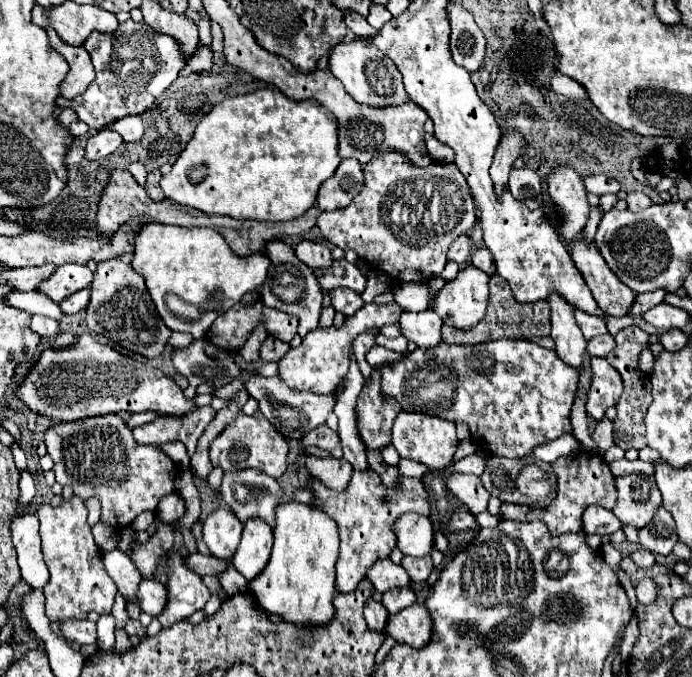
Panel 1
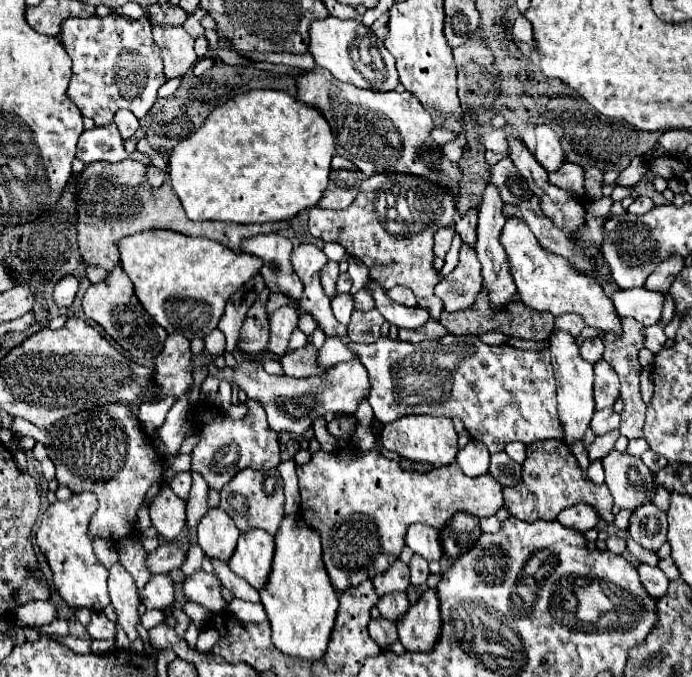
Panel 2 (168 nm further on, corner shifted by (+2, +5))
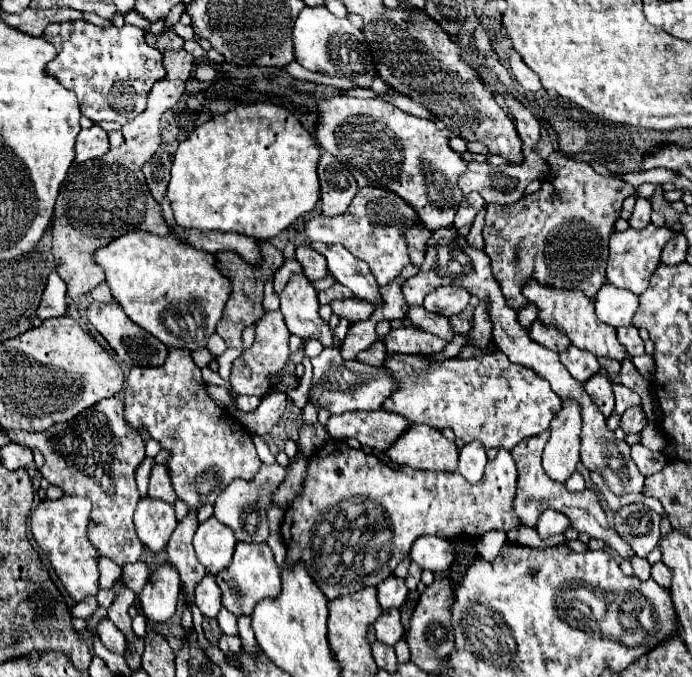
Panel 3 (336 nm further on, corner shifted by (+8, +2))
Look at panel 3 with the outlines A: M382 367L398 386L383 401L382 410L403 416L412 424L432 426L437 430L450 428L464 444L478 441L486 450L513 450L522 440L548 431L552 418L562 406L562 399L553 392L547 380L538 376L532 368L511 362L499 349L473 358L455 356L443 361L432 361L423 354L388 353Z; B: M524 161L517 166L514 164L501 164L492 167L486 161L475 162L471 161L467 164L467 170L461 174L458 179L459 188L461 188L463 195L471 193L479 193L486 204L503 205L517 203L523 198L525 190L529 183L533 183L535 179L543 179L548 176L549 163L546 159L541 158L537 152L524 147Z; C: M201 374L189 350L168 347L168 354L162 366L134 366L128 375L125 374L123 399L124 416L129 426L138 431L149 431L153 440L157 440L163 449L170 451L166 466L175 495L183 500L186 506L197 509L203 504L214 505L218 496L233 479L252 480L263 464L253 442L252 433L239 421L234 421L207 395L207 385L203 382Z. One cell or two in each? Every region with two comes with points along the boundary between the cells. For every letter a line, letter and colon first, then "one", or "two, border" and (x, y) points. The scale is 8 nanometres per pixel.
A: one
B: one
C: one

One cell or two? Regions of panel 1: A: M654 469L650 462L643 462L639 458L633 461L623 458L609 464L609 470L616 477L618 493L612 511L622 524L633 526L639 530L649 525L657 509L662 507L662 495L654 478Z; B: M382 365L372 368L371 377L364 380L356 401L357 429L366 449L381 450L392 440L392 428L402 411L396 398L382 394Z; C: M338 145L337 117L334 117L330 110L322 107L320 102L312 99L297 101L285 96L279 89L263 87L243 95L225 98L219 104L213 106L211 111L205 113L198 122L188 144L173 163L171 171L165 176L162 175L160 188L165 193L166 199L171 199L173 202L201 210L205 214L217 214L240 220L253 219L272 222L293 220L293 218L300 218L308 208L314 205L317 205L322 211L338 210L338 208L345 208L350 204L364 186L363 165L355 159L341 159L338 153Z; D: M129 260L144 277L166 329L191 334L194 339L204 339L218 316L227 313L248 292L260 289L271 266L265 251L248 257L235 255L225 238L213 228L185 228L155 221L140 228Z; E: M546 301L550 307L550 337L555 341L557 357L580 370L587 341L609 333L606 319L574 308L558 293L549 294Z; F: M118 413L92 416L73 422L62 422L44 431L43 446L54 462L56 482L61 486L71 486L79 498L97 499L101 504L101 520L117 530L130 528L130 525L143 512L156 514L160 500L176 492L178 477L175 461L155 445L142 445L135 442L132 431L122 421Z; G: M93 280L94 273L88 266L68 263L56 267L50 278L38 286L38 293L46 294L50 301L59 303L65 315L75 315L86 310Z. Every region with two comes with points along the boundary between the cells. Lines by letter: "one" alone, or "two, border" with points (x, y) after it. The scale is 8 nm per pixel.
A: two, border (653, 476), (635, 471), (616, 477)
B: one
C: two, border (342, 159), (332, 175), (318, 188), (316, 204)
D: one
E: two, border (575, 308), (574, 320), (587, 340)
F: one
G: two, border (89, 288), (78, 289), (59, 303)

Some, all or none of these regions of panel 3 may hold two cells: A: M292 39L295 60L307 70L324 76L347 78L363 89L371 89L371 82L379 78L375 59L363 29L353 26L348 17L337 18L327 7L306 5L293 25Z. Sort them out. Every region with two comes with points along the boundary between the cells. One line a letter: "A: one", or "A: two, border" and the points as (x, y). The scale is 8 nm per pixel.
A: one

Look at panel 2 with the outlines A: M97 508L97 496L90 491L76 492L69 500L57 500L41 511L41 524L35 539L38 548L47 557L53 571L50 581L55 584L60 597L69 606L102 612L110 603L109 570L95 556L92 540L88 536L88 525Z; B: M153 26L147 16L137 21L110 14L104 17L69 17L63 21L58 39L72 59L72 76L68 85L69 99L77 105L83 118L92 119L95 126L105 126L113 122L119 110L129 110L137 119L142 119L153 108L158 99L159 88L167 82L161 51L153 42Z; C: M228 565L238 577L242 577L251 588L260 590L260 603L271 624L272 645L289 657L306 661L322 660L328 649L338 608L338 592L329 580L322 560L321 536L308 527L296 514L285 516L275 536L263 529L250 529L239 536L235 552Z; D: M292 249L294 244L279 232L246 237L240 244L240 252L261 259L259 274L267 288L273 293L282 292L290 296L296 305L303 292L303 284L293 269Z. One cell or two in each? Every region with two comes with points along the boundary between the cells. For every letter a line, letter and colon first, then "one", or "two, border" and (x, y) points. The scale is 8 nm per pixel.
A: one
B: one
C: two, border (274, 536), (274, 551), (269, 576), (264, 586), (259, 589)
D: one

